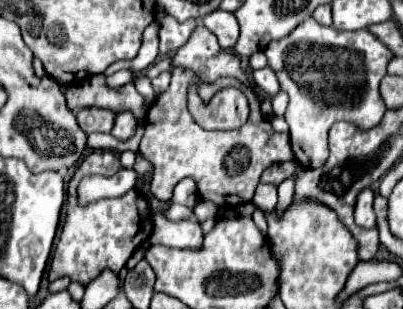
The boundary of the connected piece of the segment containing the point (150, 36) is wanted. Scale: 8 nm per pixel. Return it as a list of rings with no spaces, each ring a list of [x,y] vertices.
[[[153,21],[153,23],[145,29],[143,45],[141,45],[137,57],[131,59],[131,61],[117,61],[115,65],[109,65],[107,75],[117,73],[117,71],[121,71],[121,69],[127,69],[127,71],[133,71],[133,73],[141,73],[141,71],[145,71],[147,67],[151,67],[151,65],[155,63],[157,55],[159,55],[159,49],[157,49],[157,45],[159,45],[157,31],[159,31],[159,23]]]

